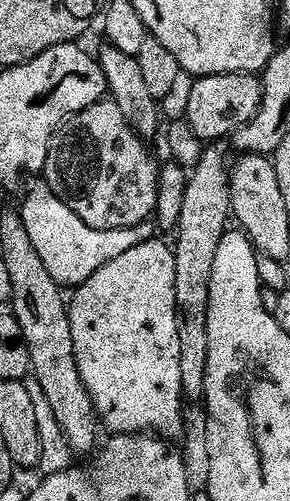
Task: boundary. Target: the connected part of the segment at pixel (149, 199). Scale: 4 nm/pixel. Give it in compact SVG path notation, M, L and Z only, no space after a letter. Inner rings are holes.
M95 102L70 119L61 137L52 145L45 184L89 228L134 230L142 227L142 222L158 208L161 169L160 163L155 163L143 146L146 146L144 141L131 131L115 102Z

